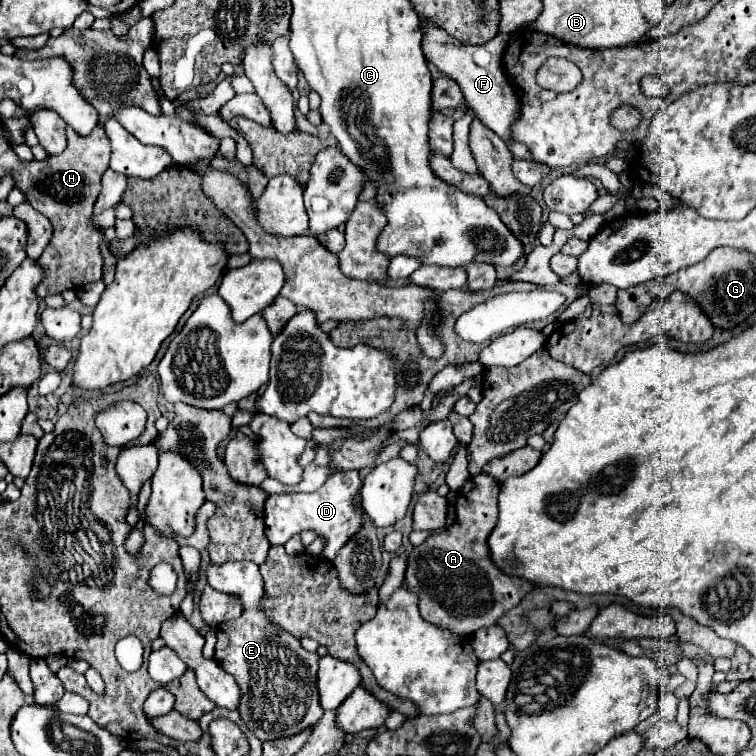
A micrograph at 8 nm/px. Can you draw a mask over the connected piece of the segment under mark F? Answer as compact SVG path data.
M421 22L423 30L423 52L429 62L433 62L443 74L453 78L465 96L465 102L475 110L475 116L493 130L501 140L511 140L511 126L519 120L521 100L513 90L511 82L503 74L503 52L507 44L513 40L513 34L497 34L491 42L481 46L467 46L455 42L445 30L439 30L433 22Z

